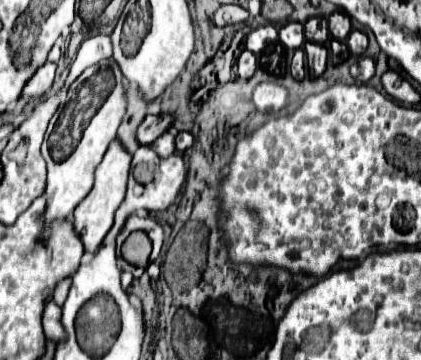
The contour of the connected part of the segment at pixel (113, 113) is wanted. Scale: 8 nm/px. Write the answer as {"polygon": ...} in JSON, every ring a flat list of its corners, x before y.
{"polygon":[[119,73,119,83,115,83,115,91,111,91,111,95,107,95,105,101,99,105,99,109,85,125,81,139,77,141,73,151,69,151,69,155,65,153,63,157,59,157,55,151,49,151,51,159,45,159,47,161,47,189,45,189,47,211,45,211,45,215,47,217,67,217,69,213,73,213,73,209,79,205,79,201,91,191,95,167,101,163,101,159,103,159,111,139,117,135,119,123,123,121,123,115,127,111,127,93,125,93,123,83,125,83,123,73]]}

